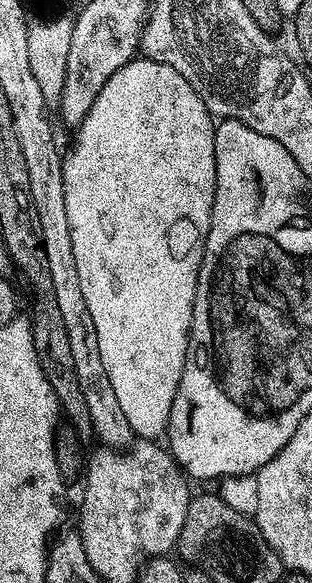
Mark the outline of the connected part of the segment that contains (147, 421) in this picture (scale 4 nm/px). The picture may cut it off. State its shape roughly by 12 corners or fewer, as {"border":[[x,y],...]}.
{"border":[[136,58],[63,156],[97,350],[155,440],[215,201],[195,87]]}

